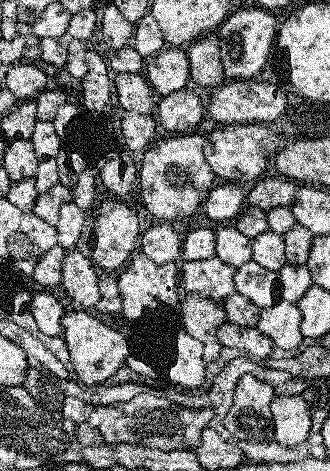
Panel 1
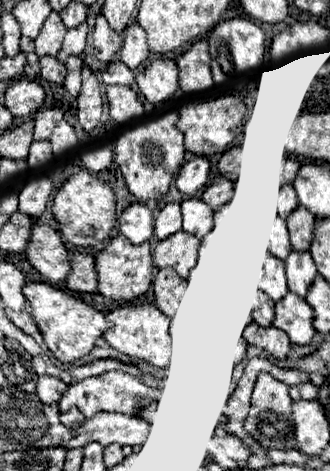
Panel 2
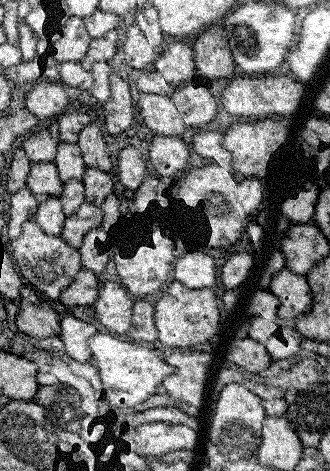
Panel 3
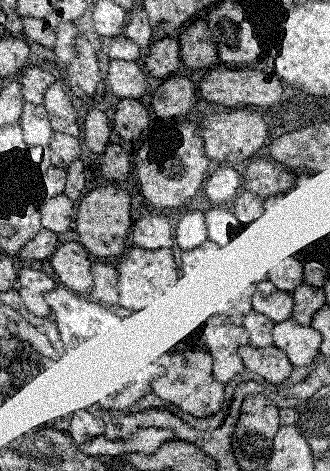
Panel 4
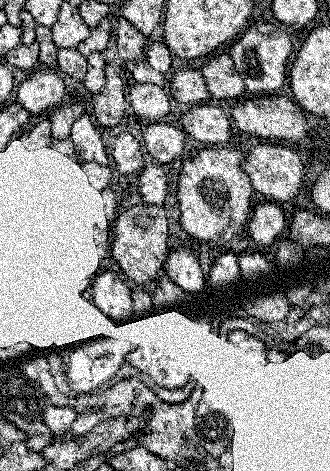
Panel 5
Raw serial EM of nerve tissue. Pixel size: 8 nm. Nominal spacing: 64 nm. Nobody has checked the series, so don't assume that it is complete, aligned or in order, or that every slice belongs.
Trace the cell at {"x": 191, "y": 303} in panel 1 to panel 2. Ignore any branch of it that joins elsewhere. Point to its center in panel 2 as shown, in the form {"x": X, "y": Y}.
{"x": 169, "y": 292}

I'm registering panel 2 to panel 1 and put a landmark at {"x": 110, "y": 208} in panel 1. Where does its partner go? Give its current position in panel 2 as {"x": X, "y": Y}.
{"x": 83, "y": 181}

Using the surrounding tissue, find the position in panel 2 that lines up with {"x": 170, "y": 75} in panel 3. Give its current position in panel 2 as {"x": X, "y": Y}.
{"x": 154, "y": 95}

